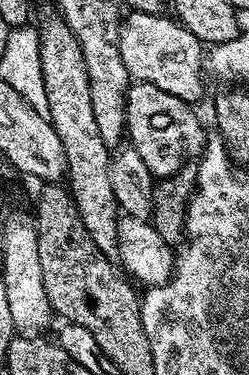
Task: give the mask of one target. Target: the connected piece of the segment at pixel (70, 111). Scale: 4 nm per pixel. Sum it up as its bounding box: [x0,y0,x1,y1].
[40,17,122,253]

